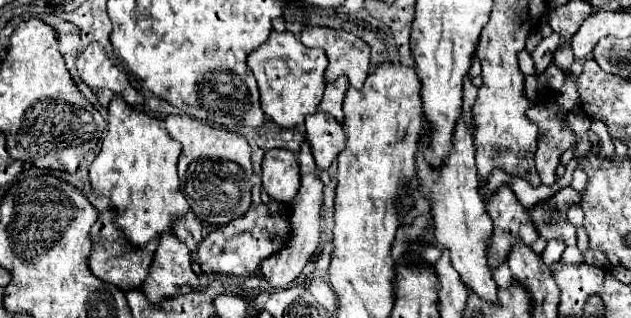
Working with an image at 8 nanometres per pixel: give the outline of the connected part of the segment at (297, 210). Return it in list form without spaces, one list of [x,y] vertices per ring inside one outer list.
[[[304,141],[300,155],[300,173],[302,173],[302,185],[294,197],[294,201],[290,203],[290,221],[294,221],[294,237],[290,239],[288,249],[282,249],[282,253],[278,253],[278,257],[270,257],[270,261],[264,261],[260,271],[262,277],[268,281],[268,285],[272,289],[286,289],[286,285],[290,285],[292,281],[296,281],[302,275],[302,269],[306,267],[306,263],[314,257],[314,253],[318,251],[320,245],[320,225],[318,225],[318,215],[320,215],[320,207],[322,207],[322,181],[318,177],[318,169],[312,157],[312,149],[310,145]]]

